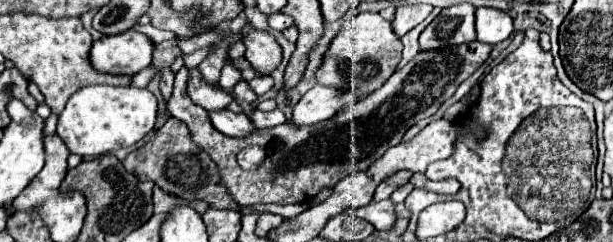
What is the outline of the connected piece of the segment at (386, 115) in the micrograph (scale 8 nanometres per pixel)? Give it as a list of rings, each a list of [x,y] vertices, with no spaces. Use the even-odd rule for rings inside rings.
[[[472,41],[470,45],[458,45],[454,49],[438,49],[434,53],[418,53],[408,65],[398,69],[382,89],[370,93],[360,99],[356,105],[342,109],[334,117],[308,125],[304,129],[294,129],[290,123],[282,123],[270,129],[256,129],[248,137],[228,137],[218,133],[214,125],[210,125],[208,111],[196,105],[188,93],[188,67],[182,67],[174,79],[174,93],[168,99],[168,113],[172,117],[184,121],[190,129],[192,141],[214,159],[218,165],[220,181],[228,189],[228,195],[238,205],[252,203],[308,203],[320,189],[334,187],[346,173],[356,173],[370,167],[382,153],[398,145],[404,133],[424,117],[434,115],[452,95],[458,85],[468,79],[490,55],[492,45],[482,45],[480,41]],[[364,127],[364,135],[362,135]],[[364,143],[364,149],[362,149]],[[250,145],[260,145],[266,151],[264,163],[256,171],[244,171],[236,163],[236,155]]]

